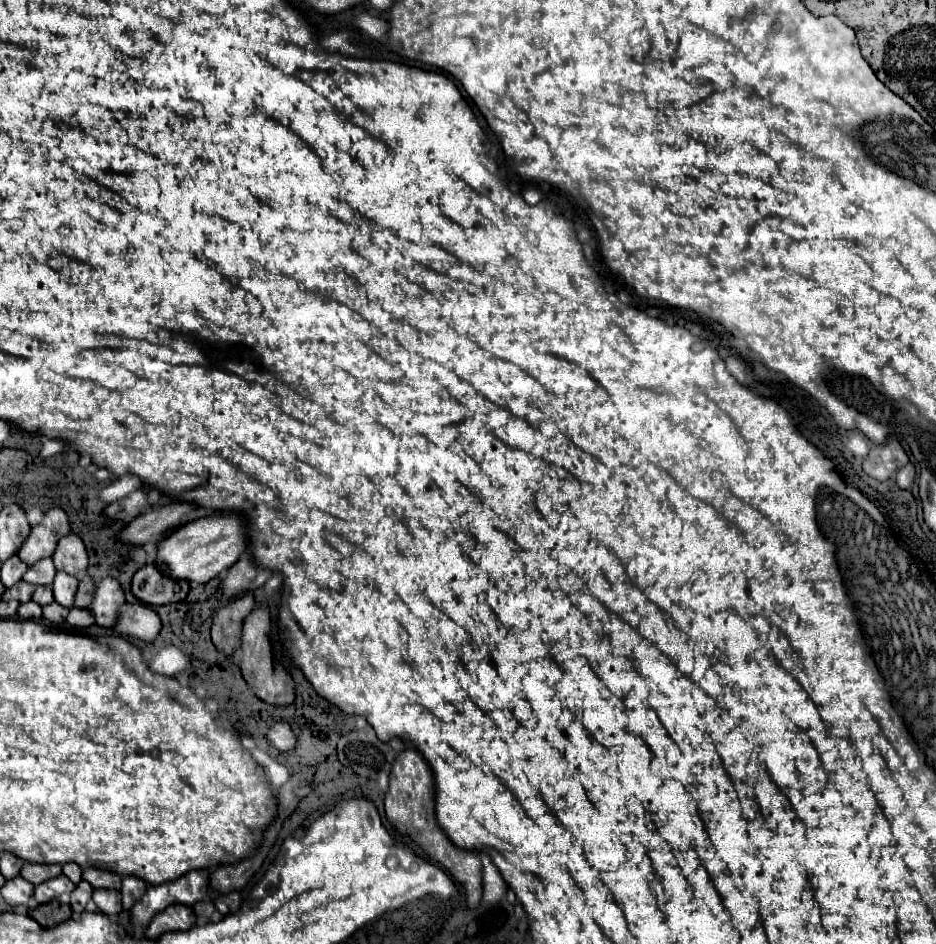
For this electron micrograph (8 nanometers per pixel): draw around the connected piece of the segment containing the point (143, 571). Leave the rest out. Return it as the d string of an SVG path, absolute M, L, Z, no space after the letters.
M155 563L146 564L133 575L131 593L149 605L175 603L187 597L189 581L171 579L163 575Z

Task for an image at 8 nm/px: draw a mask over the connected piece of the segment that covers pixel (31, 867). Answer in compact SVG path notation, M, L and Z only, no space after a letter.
M27 861L23 865L21 877L25 877L27 881L31 881L33 885L39 885L51 877L57 877L61 873L61 865L41 865L41 863L31 863Z

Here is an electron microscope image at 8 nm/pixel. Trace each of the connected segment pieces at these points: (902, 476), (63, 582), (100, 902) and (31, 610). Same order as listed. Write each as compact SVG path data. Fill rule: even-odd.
M907 463L903 469L897 471L897 485L901 489L909 489L911 483L913 483L913 479L915 479L915 467L911 463Z
M57 571L55 581L53 581L53 593L55 593L55 601L61 603L63 607L73 607L73 597L77 591L77 577L67 575L65 571Z
M95 889L93 893L93 901L99 907L99 911L107 913L107 915L115 915L121 911L121 895L119 891L103 891L103 889Z
M27 601L27 603L19 605L17 615L23 619L39 619L41 617L41 605L37 605L35 601Z

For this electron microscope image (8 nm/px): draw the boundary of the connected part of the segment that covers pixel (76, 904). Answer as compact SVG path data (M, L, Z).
M81 881L75 887L75 891L71 893L71 909L73 909L75 915L79 915L81 911L85 911L85 905L91 899L91 893L93 893L93 887L87 881Z

